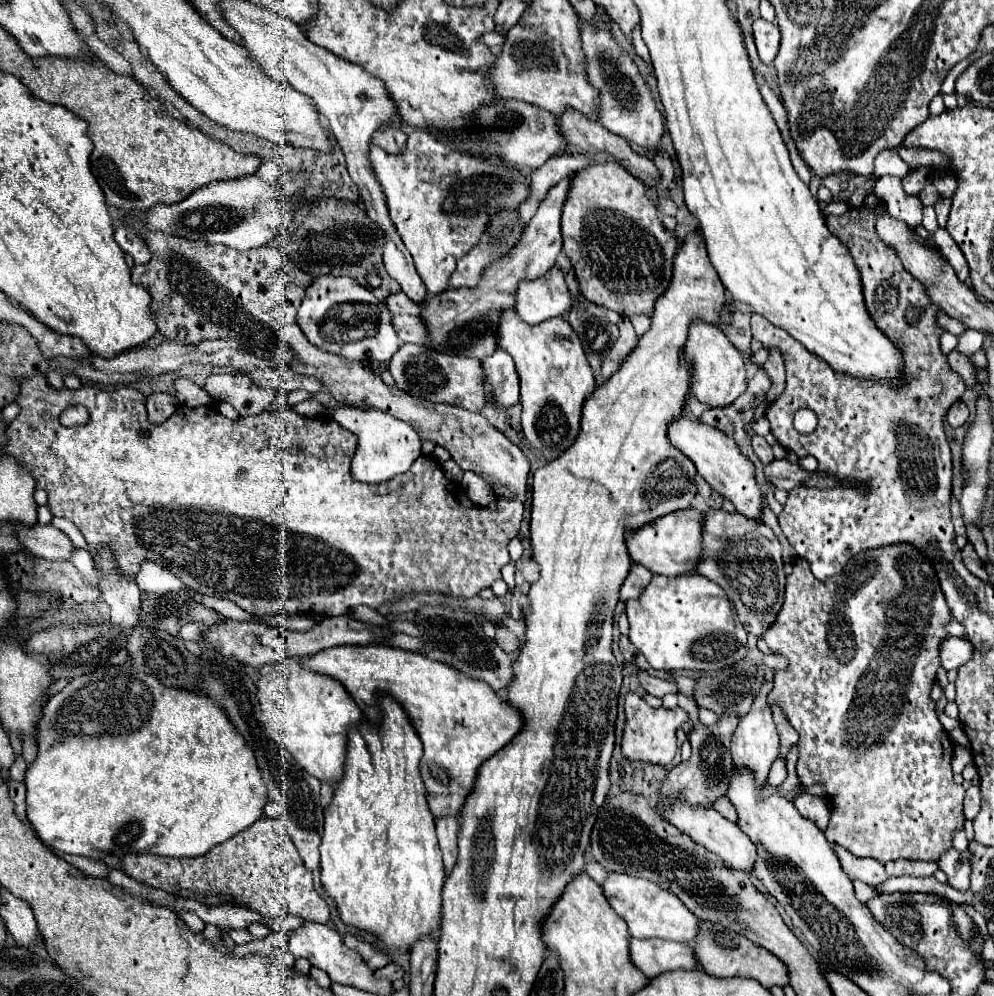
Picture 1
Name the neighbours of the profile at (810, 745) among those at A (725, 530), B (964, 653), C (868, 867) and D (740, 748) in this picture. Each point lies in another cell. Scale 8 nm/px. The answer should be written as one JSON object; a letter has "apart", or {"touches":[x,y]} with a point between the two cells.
{"A":{"touches":[780,609]},"B":{"touches":[939,650]},"C":{"touches":[857,856]},"D":{"touches":[766,696]}}

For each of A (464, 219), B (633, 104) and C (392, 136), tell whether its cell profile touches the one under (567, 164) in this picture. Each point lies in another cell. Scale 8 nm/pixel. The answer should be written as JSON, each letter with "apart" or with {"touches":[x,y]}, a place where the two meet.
{"A":{"touches":[529,191]},"B":{"touches":[613,132]},"C":"apart"}

